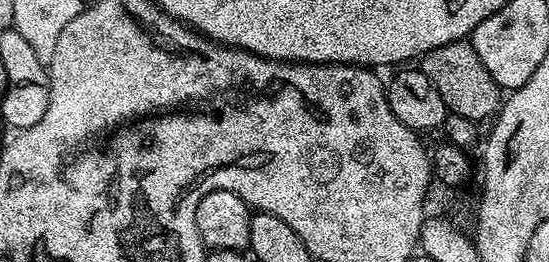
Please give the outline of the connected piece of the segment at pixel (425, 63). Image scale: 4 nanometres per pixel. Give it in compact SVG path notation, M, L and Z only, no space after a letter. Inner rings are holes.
M468 39L435 46L435 50L420 57L419 67L427 78L431 78L431 86L439 90L439 98L443 98L446 109L454 116L478 122L488 121L503 103L502 88L497 85L495 78L491 78L487 66L483 66L483 61L479 59L479 54L475 54Z

